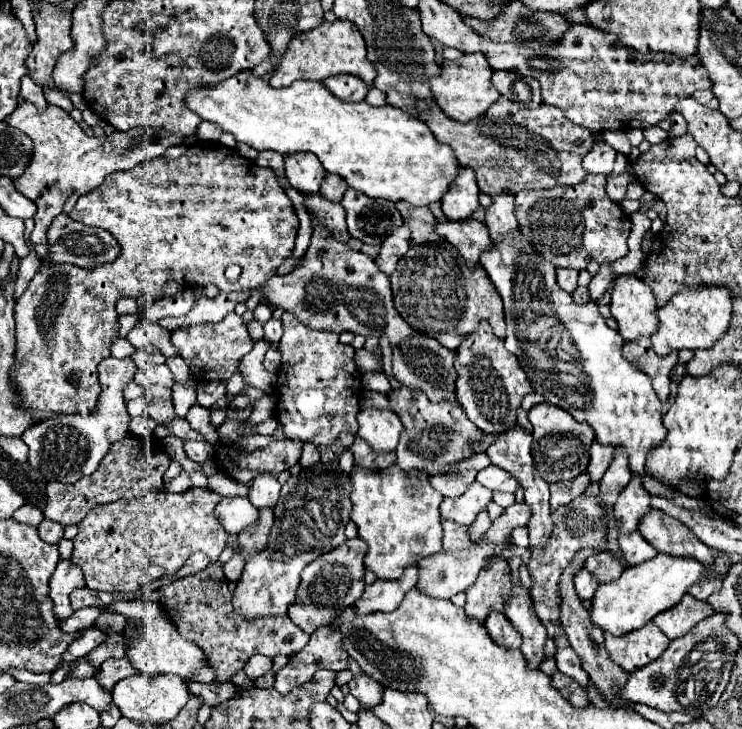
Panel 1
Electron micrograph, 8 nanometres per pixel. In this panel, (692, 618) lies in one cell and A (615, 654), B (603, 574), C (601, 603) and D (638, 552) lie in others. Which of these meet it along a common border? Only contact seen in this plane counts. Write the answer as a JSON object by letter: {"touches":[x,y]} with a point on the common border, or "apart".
{"A":{"touches":[661,630]},"B":"apart","C":{"touches":[669,608]},"D":"apart"}

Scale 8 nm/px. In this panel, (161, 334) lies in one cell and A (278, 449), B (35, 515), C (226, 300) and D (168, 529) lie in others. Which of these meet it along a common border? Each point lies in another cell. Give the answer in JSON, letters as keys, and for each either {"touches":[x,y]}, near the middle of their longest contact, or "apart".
{"A":"apart","B":"apart","C":{"touches":[163,327]},"D":"apart"}

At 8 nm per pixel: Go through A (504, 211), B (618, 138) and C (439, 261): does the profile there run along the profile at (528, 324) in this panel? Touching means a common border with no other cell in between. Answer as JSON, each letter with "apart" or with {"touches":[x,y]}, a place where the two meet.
{"A":{"touches":[505,237]},"B":"apart","C":{"touches":[499,296]}}

